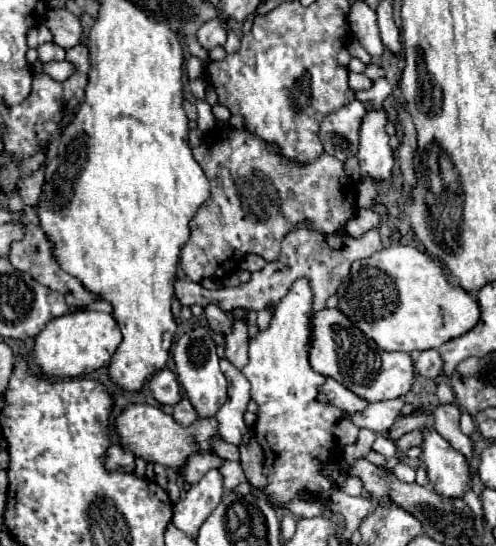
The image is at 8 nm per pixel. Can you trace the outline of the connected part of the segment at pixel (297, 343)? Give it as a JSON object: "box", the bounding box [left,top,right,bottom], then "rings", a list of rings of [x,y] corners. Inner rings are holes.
{"box":[242,278,346,508],"rings":[[[300,278],[276,304],[270,326],[250,340],[250,362],[242,368],[242,374],[252,384],[250,398],[258,404],[254,438],[264,452],[262,472],[266,478],[266,488],[260,492],[280,508],[286,508],[300,494],[324,494],[332,490],[334,482],[324,474],[324,466],[338,460],[340,454],[332,428],[346,414],[316,400],[326,378],[314,372],[308,362],[310,318],[312,290],[308,280]]]}

